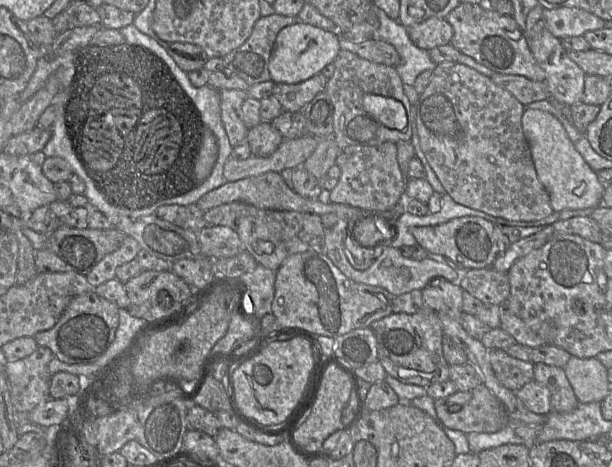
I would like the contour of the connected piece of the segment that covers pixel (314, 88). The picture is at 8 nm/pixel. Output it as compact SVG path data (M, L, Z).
M321 71L300 83L275 83L271 96L280 102L284 112L299 112L317 94L325 91L327 80Z

